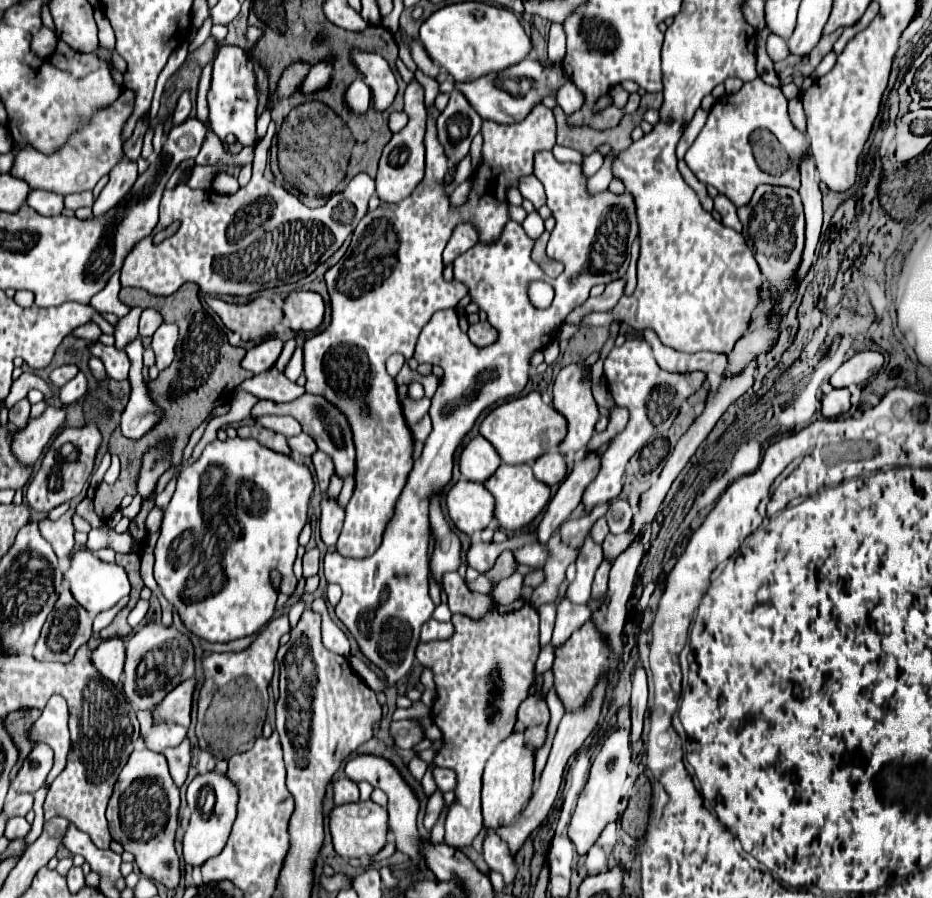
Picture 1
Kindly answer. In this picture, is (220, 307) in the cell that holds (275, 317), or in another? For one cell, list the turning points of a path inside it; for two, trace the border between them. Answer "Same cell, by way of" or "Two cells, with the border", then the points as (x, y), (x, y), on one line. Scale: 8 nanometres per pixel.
Same cell, by way of (248, 313)

